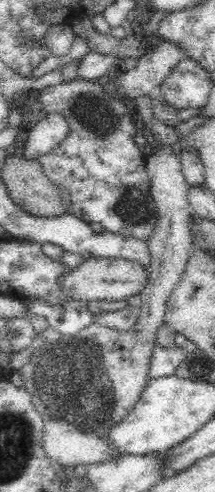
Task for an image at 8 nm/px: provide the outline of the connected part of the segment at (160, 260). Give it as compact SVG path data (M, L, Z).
M163 144L157 151L146 156L146 170L150 176L150 187L158 220L154 232L147 241L152 255L151 270L147 284L140 292L140 315L135 330L119 332L105 325L93 323L88 328L83 328L76 336L61 337L56 342L44 342L20 369L22 387L31 395L36 411L44 418L42 445L48 458L56 464L73 468L107 461L109 453L113 452L113 447L107 441L103 441L101 436L107 436L109 428L129 414L129 410L139 400L148 383L149 364L152 361L157 330L161 324L164 324L167 298L183 277L187 260L193 251L188 223L194 211L188 202L188 184L182 173L180 157L174 153L173 148L173 144Z

